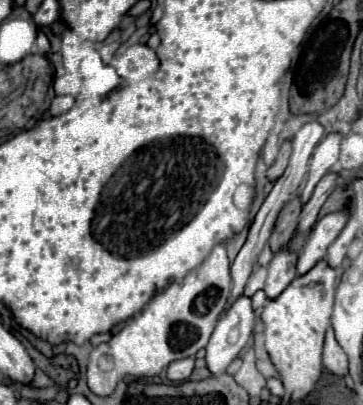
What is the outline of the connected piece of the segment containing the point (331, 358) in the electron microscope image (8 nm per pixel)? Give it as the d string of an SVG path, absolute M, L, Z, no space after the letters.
M329 327L327 337L325 337L325 347L323 347L323 365L335 373L335 375L347 375L347 355L341 349L341 345L335 341L333 329Z

